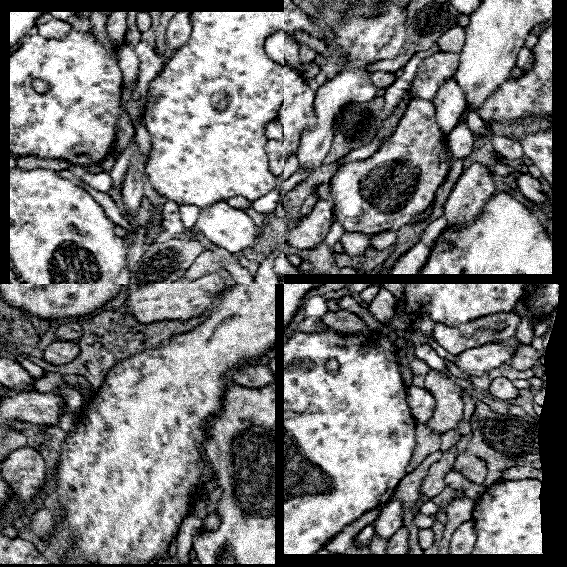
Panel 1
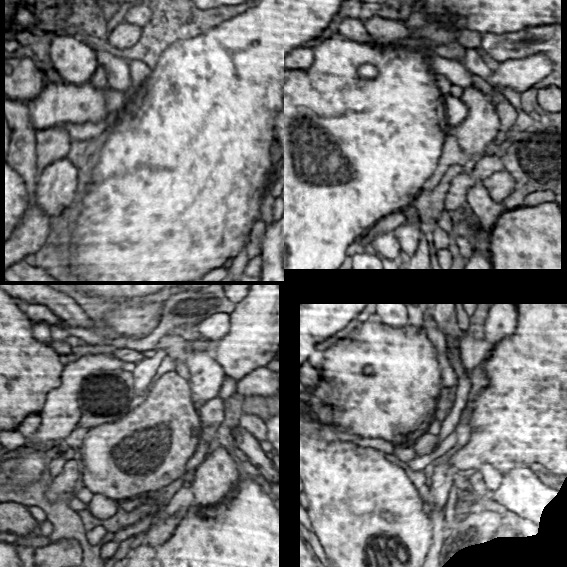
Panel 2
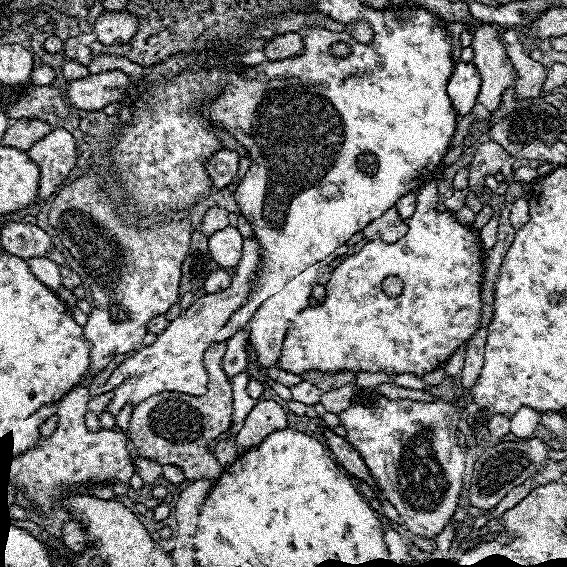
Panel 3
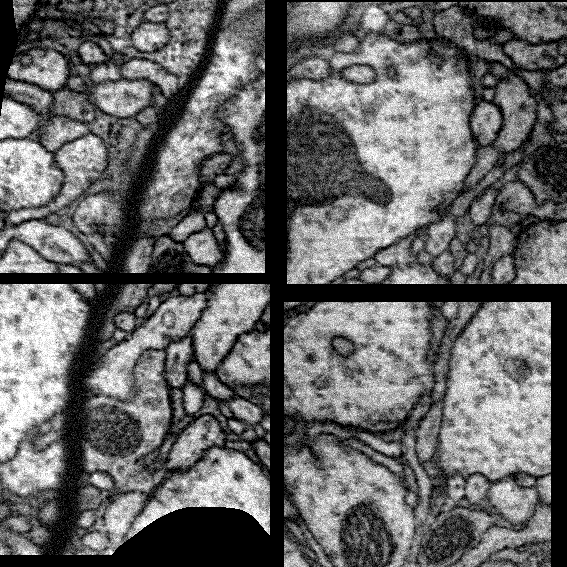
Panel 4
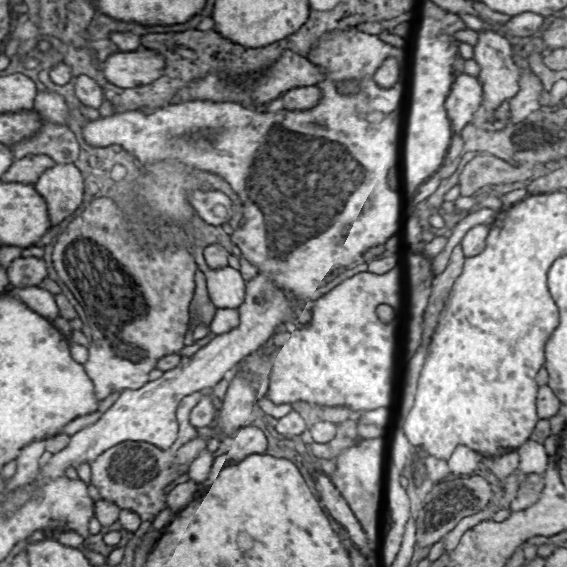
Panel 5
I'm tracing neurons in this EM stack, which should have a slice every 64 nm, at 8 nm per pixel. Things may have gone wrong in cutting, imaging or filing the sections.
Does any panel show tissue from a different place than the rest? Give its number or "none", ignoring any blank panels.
none

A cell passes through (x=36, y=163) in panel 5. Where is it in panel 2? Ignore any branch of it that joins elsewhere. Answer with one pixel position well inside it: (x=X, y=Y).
(x=53, y=144)

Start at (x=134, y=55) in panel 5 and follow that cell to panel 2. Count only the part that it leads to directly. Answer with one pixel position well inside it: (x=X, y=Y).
(x=125, y=36)

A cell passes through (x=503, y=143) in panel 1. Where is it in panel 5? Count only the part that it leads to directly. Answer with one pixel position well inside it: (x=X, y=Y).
(x=291, y=426)

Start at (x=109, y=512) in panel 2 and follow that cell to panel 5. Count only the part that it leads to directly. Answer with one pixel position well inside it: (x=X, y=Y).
(x=107, y=513)

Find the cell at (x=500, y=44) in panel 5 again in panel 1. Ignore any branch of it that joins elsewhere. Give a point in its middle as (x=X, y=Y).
(x=448, y=395)

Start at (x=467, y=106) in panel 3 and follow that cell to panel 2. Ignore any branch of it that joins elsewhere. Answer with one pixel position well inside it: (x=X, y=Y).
(x=457, y=111)

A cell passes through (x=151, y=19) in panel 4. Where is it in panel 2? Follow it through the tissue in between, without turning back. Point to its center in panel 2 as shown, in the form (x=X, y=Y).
(x=139, y=15)

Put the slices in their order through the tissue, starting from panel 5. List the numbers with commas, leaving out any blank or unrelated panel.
5, 3, 4, 1, 2

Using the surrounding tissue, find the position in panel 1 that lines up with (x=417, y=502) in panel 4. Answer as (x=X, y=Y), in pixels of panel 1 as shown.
(x=127, y=232)

